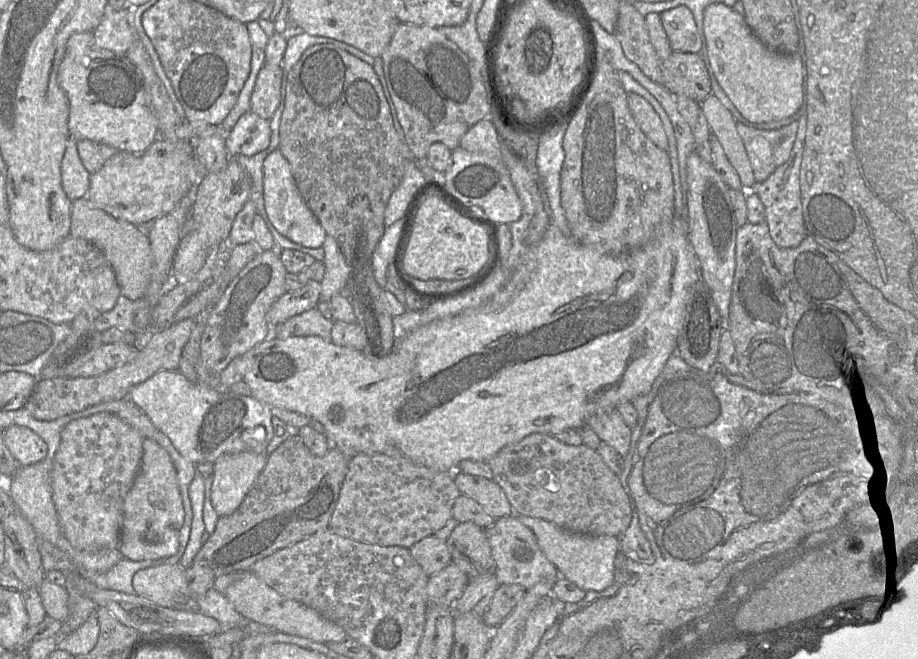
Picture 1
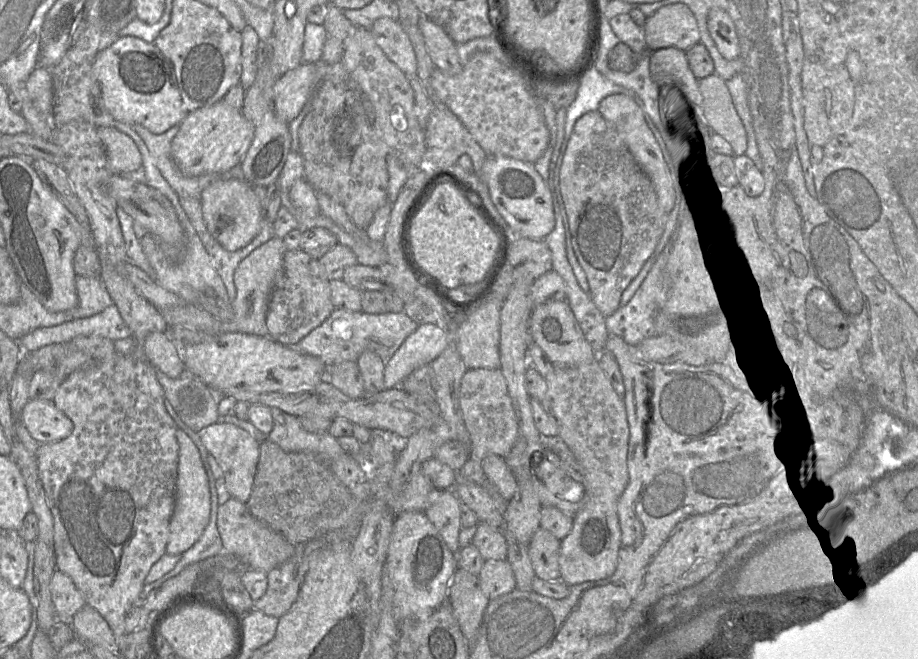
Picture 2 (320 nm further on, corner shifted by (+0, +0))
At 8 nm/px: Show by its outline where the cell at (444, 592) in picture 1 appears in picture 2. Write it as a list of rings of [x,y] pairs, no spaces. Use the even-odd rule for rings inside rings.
[[[479,522],[471,541],[486,560],[505,560],[507,557],[507,543],[501,529],[485,522]]]

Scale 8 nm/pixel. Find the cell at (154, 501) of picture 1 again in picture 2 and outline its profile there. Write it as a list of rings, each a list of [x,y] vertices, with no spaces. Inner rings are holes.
[[[177,429],[176,438],[179,445],[179,462],[175,506],[170,519],[166,546],[166,554],[169,555],[182,555],[197,542],[209,522],[211,510],[209,480],[200,452],[182,430]]]

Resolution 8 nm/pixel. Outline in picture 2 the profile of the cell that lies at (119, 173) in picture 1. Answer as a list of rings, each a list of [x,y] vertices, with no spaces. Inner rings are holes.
[[[222,100],[187,114],[179,124],[179,130],[171,143],[171,157],[186,176],[200,176],[210,173],[222,173],[238,165],[248,151],[254,137],[253,125],[242,115],[241,110],[229,106]]]

